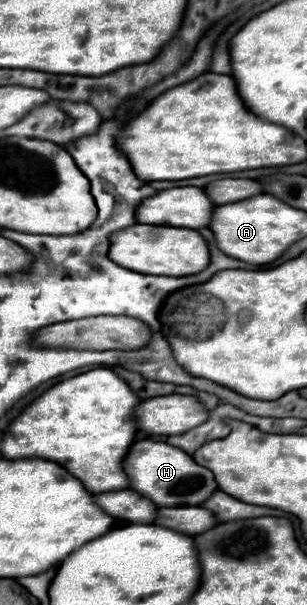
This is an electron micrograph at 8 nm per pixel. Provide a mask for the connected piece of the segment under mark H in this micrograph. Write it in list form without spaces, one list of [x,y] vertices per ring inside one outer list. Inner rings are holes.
[[[140,438],[128,448],[122,468],[130,480],[130,488],[138,490],[138,494],[150,498],[160,508],[198,506],[218,488],[214,482],[214,474],[204,466],[198,466],[192,460],[192,456],[188,456],[184,450],[178,450],[176,446],[150,438]]]

